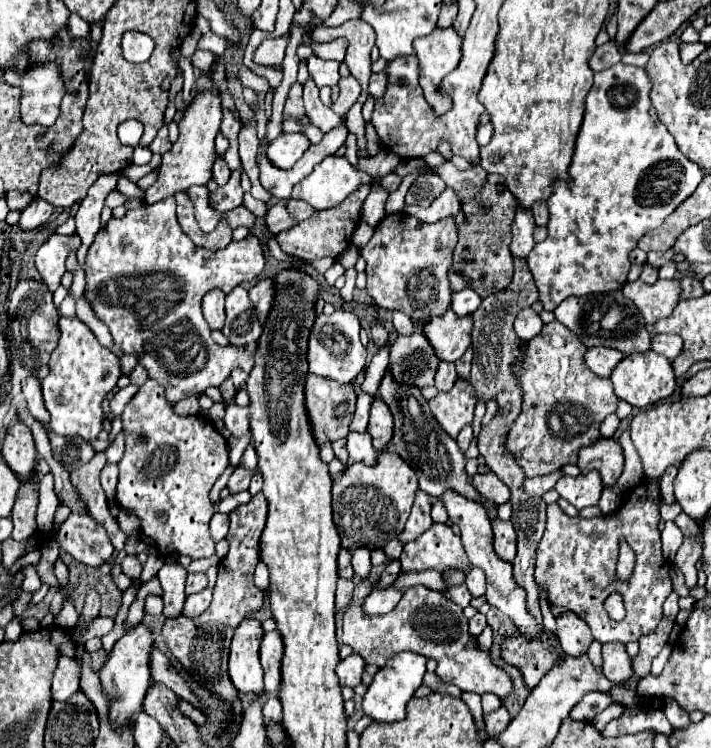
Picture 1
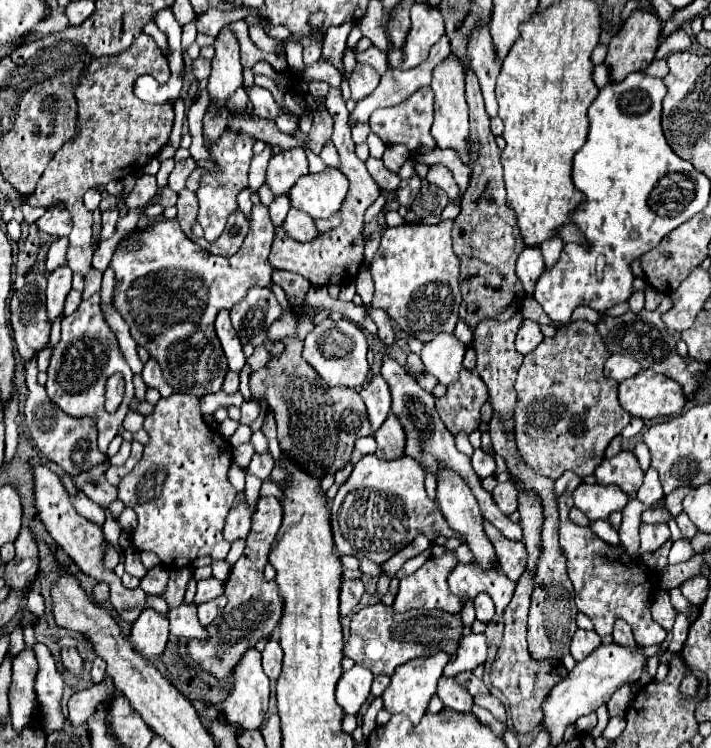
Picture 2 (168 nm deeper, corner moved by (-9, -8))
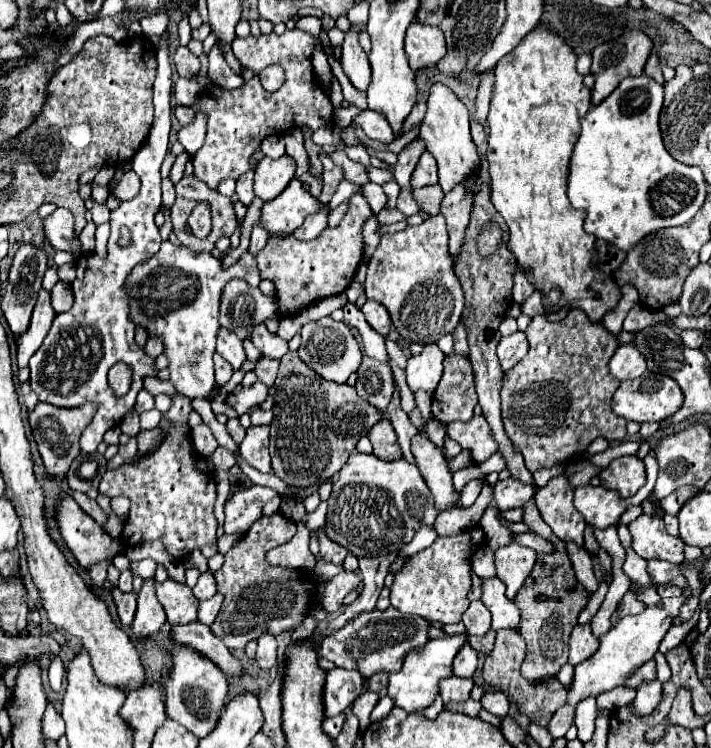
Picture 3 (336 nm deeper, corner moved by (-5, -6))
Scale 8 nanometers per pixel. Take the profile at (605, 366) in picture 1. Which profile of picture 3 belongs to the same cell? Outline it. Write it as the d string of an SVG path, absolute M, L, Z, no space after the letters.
M621 344L617 348L617 352L609 362L609 368L611 368L611 374L617 376L619 380L637 378L647 370L645 356L635 346L629 346L629 344Z

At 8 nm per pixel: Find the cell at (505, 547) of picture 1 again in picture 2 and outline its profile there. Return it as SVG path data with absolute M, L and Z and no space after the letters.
M485 520L485 530L487 530L487 536L491 536L491 542L497 550L499 568L509 580L517 582L527 562L527 552L523 542L513 542L509 538L503 538L503 534L499 534L499 530L495 530L495 526L491 526L487 520Z

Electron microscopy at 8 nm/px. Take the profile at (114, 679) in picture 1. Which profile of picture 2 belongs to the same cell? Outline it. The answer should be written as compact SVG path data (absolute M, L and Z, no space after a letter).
M145 608L141 616L133 622L131 644L137 654L145 660L155 660L163 654L169 638L169 620L157 614L153 608Z

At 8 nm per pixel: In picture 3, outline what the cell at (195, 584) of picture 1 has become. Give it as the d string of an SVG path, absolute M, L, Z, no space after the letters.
M207 570L207 572L203 572L203 574L199 576L197 584L193 586L193 596L195 596L197 600L207 600L207 598L211 598L211 596L215 596L215 594L217 594L215 580L213 580L213 574Z

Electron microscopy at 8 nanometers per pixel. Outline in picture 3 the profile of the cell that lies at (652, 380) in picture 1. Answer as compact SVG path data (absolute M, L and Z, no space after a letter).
M645 372L643 376L635 380L623 380L619 390L613 394L611 408L617 416L623 416L625 420L633 422L661 422L669 416L673 416L683 404L683 392L679 392L679 386L675 380L667 376L659 376L655 372Z

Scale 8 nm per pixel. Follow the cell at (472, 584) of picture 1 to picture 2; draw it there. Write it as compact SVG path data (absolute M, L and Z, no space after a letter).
M477 594L473 598L475 604L475 612L477 612L477 620L481 622L491 622L491 618L495 616L495 604L491 598L487 598L487 594Z

